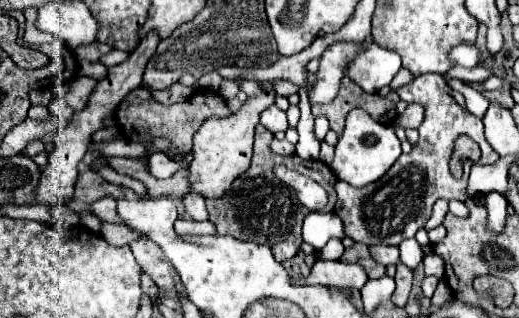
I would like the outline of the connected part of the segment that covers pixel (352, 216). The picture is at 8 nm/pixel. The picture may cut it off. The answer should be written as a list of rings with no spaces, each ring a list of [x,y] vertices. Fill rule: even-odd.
[[[441,74],[417,76],[407,86],[401,86],[397,94],[405,102],[419,102],[425,108],[423,124],[419,126],[419,140],[411,146],[409,154],[401,154],[391,170],[377,182],[363,188],[355,188],[345,182],[337,182],[337,204],[335,214],[345,224],[345,234],[355,242],[373,246],[373,244],[399,244],[407,238],[413,238],[427,222],[423,212],[431,214],[431,208],[437,198],[455,198],[465,202],[469,196],[467,176],[455,180],[449,172],[449,158],[453,152],[453,140],[459,134],[467,134],[481,148],[481,158],[477,164],[495,164],[499,160],[497,152],[487,144],[483,134],[483,120],[473,116],[467,106],[455,100],[453,90],[445,84]]]

